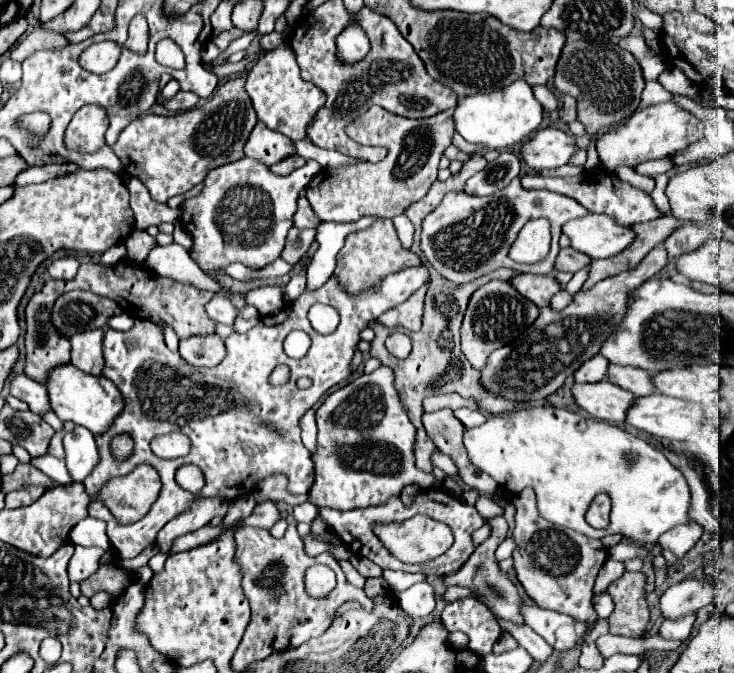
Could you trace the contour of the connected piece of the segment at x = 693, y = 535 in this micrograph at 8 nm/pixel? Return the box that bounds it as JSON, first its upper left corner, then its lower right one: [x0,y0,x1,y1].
[659,522,701,558]

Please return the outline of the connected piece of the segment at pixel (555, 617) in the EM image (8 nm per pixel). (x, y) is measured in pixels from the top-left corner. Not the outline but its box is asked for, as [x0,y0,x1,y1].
[523,604,589,652]

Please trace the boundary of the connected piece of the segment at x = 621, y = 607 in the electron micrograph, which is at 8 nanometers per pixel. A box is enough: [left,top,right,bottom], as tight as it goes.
[607,572,649,636]

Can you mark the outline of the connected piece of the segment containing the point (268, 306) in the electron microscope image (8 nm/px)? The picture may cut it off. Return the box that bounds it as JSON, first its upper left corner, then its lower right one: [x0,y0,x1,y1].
[245,286,283,316]

